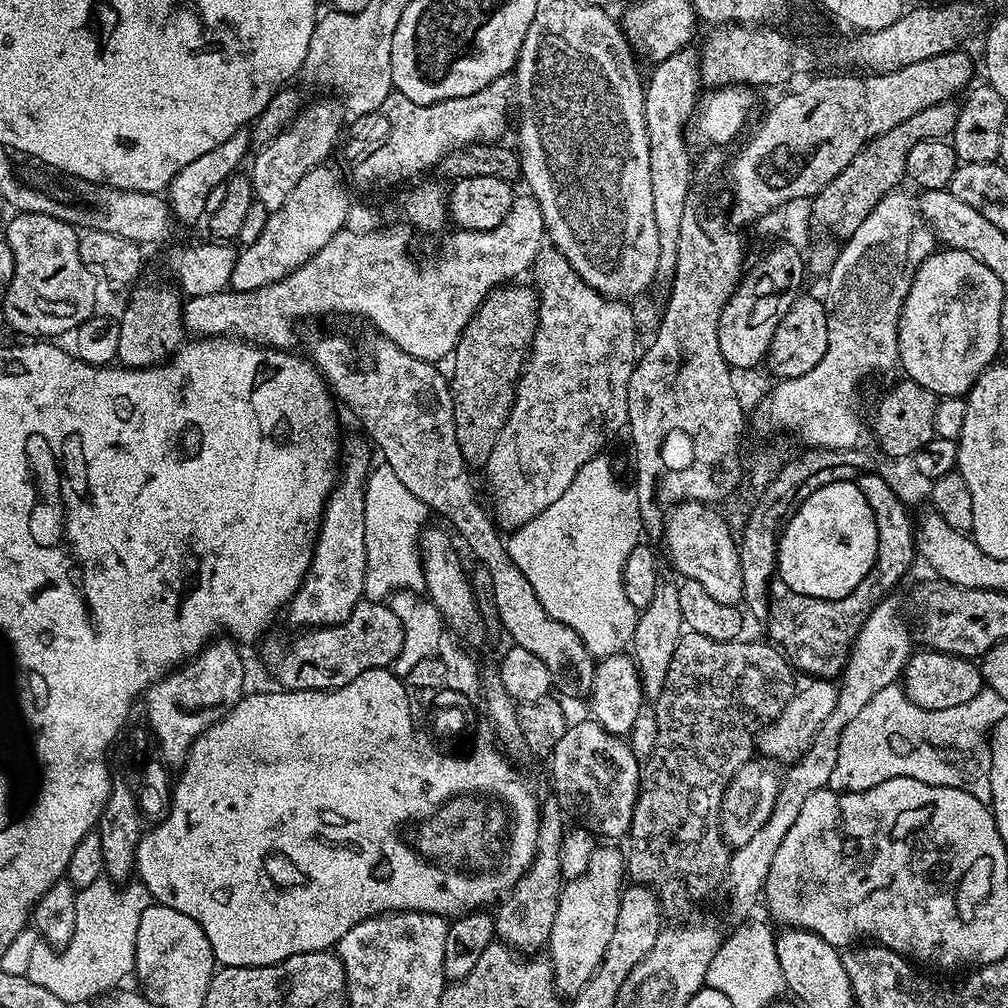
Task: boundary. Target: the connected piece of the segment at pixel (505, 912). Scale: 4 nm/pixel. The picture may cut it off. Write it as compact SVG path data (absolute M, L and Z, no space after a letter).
M545 815L540 837L536 843L536 859L532 861L531 868L517 882L516 887L503 897L502 903L495 909L496 936L517 953L539 953L536 951L539 948L541 951L550 938L562 887L560 847L564 837L565 833L560 832L559 822L554 817Z

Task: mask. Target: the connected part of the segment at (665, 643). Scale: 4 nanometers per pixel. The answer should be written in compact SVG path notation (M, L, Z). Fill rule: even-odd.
M662 582L658 590L654 590L654 599L650 601L650 606L643 608L637 615L636 629L630 645L630 655L640 670L640 685L644 687L644 695L649 701L655 702L662 694L674 650L684 631L679 587L675 583L672 585Z

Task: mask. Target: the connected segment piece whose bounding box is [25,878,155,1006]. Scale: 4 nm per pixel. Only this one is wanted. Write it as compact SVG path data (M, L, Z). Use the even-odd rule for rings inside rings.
M101 878L79 889L70 940L60 951L40 940L32 950L25 974L27 979L57 995L66 1006L86 1002L119 987L118 984L135 971L138 924L142 914L155 903L144 884L132 883L120 892L113 881Z

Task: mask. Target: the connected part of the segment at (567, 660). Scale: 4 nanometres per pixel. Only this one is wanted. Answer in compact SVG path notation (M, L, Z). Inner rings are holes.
M368 330L365 336L357 340L347 340L344 336L320 336L312 344L310 359L324 377L324 383L341 400L354 415L360 419L363 431L382 455L383 463L389 464L398 474L398 480L407 487L415 498L421 499L433 513L445 516L447 523L454 529L457 537L464 536L466 543L472 547L479 563L489 568L494 584L495 605L498 608L498 618L506 633L507 639L522 650L530 650L537 658L546 662L546 670L550 670L552 683L557 689L569 692L572 696L587 697L590 692L590 681L594 676L594 660L588 655L588 647L582 642L575 630L553 619L542 606L534 586L526 582L522 570L512 564L508 553L507 543L502 539L497 525L490 517L487 507L476 501L476 488L472 485L473 473L467 462L463 460L458 448L458 438L455 437L454 402L452 389L447 375L440 373L431 360L414 358L414 354L406 354L394 342L390 342L379 332Z

